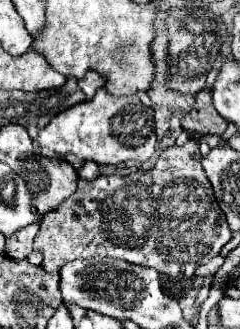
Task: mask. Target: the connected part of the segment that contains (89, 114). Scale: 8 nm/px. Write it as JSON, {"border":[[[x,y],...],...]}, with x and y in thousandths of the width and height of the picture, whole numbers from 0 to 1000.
{"border":[[[404,271],[379,307],[321,313],[229,350],[163,404],[154,435],[238,471],[304,465],[346,489],[429,502],[496,502],[513,489],[621,489],[646,465],[638,331],[604,325],[563,289],[479,295],[438,271]]]}

